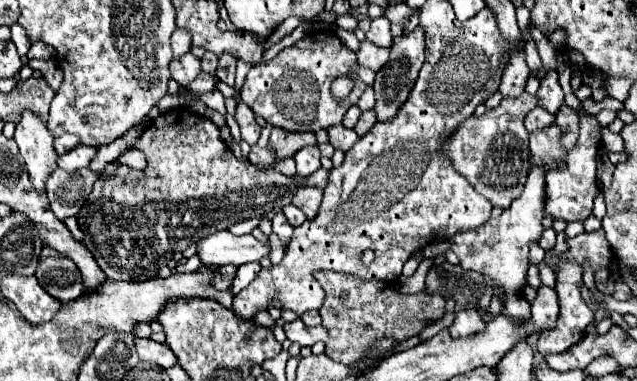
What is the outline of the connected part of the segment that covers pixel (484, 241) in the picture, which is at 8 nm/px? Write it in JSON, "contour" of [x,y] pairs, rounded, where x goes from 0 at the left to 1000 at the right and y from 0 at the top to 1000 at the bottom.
{"contour":[[[837,436],[824,483],[821,509],[796,546],[783,572],[768,572],[758,593],[749,604],[727,604],[717,609],[708,625],[708,656],[717,667],[727,709],[746,709],[761,724],[768,724],[777,745],[796,761],[793,777],[793,829],[802,829],[808,840],[827,840],[834,798],[815,772],[815,761],[824,751],[827,724],[827,677],[830,677],[830,640],[837,630],[849,625],[852,593],[852,488],[856,488],[856,457],[865,446],[862,436]]]}

